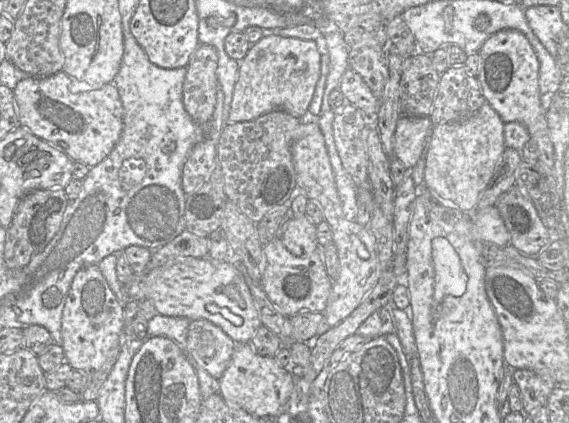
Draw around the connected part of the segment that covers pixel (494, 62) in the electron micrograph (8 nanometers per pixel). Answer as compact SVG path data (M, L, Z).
M514 29L500 30L486 39L479 54L479 83L486 101L503 122L521 122L530 135L547 129L546 113L540 103L539 61L525 35Z

